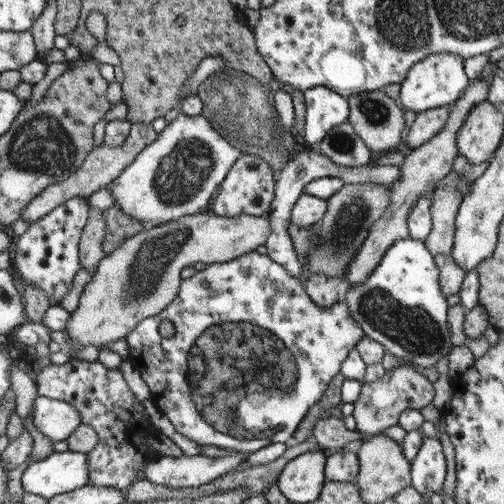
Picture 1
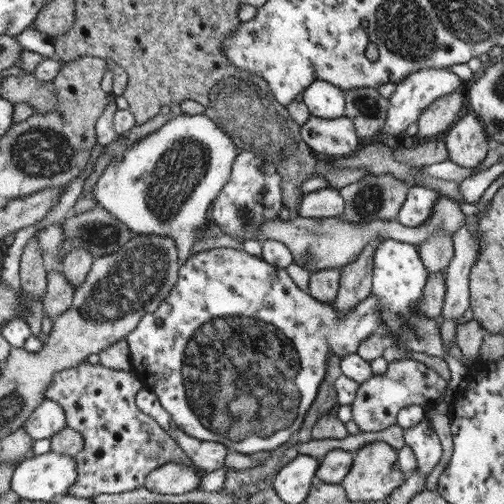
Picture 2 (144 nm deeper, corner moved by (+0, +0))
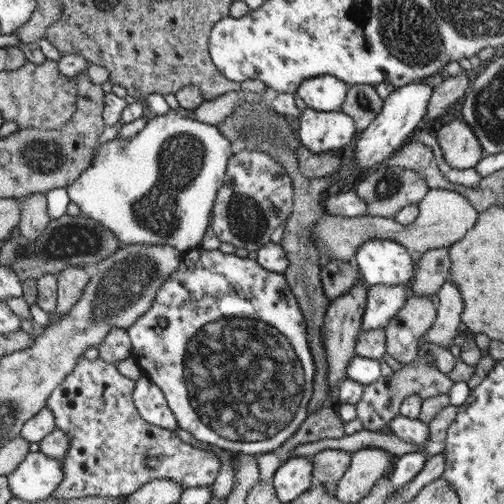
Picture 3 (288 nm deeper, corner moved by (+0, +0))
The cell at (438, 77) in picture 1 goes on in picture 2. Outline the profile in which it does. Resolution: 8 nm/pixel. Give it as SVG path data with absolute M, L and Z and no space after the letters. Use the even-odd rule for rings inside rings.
M431 66L431 68L423 68L417 72L411 72L405 80L401 80L395 86L395 92L389 96L389 108L387 108L387 118L385 118L385 132L389 136L397 136L399 132L403 132L409 124L417 122L417 118L423 114L425 108L429 108L437 98L443 98L451 92L457 92L459 86L463 82L449 72L443 66Z

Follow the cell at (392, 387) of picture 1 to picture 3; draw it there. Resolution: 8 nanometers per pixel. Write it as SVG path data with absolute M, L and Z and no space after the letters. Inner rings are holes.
M413 362L413 364L401 364L399 372L393 372L393 376L389 378L377 378L375 382L367 384L361 388L361 396L359 402L353 404L355 410L355 418L361 422L361 428L365 432L381 432L383 428L389 426L391 420L395 420L399 416L399 406L405 398L409 396L417 396L419 400L429 400L429 398L437 398L437 396L445 396L451 390L453 382L447 380L445 374L441 374L433 364L427 362Z

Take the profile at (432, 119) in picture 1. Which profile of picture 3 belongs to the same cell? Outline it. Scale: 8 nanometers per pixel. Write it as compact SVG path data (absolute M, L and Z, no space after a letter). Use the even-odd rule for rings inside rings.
M461 72L457 76L445 76L443 82L433 90L431 98L429 98L429 106L427 106L427 114L423 118L423 122L433 122L437 118L441 118L443 114L449 112L449 108L459 100L463 98L465 90L469 88L471 84L471 72Z

